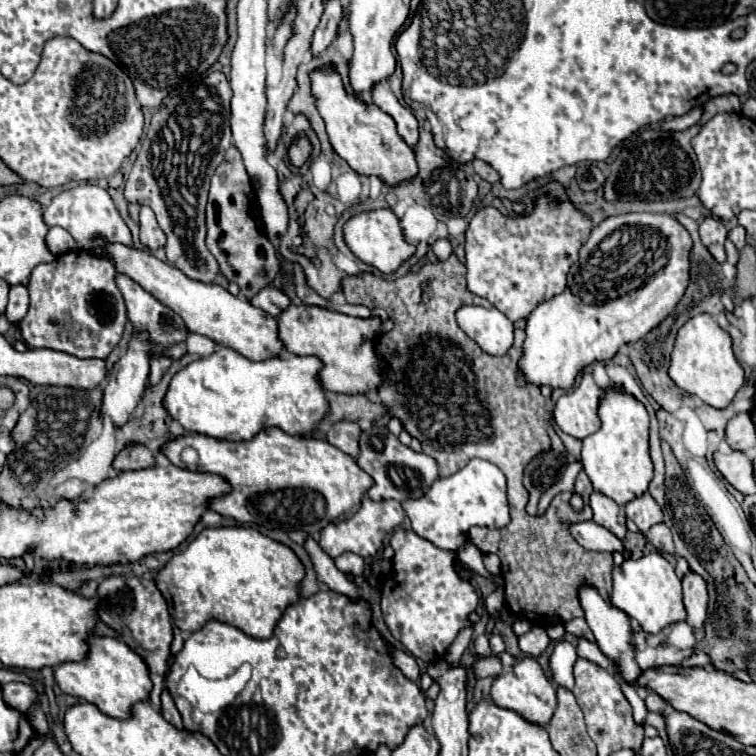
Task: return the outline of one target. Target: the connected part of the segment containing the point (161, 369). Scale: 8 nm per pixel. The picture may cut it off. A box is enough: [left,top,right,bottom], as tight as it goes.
[149,357,171,385]

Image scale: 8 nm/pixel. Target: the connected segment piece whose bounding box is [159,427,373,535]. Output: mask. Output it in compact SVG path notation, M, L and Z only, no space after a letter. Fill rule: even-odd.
M267 427L259 431L251 441L221 441L209 435L199 433L185 433L185 435L169 435L167 441L159 447L159 451L179 467L185 467L181 461L181 451L185 445L195 447L199 451L197 471L201 473L215 473L221 475L229 485L231 493L221 497L213 497L207 501L207 507L217 511L223 517L235 519L237 523L259 523L265 529L281 529L281 531L305 531L309 535L319 533L325 525L329 525L337 517L351 517L361 507L361 497L373 485L373 479L355 463L353 457L339 451L337 447L329 445L327 441L315 437L301 437L301 435L287 435L277 427Z

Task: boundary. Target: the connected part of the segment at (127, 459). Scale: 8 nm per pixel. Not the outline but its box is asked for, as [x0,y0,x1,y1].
[113,445,157,471]

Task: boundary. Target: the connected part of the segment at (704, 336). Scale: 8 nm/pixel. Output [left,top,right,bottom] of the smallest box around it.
[669,313,745,409]

